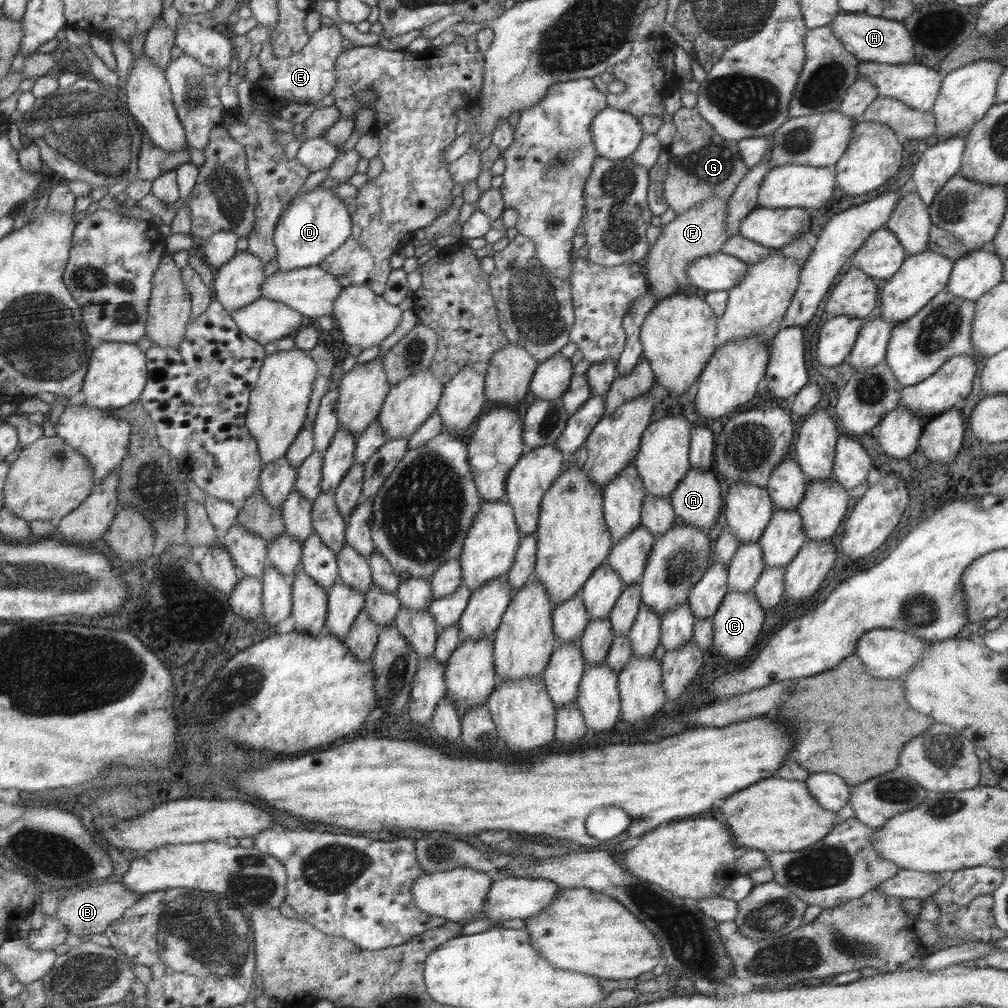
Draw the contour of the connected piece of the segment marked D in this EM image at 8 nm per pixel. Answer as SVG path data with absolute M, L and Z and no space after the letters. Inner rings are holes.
M320 184L301 195L295 195L279 215L273 242L279 271L288 271L309 265L318 265L323 258L331 255L348 238L351 221L345 203L331 189Z

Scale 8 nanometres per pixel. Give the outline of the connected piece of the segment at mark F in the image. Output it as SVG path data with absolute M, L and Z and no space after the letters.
M709 197L696 202L682 213L676 214L669 223L660 227L660 235L648 249L648 254L642 261L648 280L649 294L655 297L655 302L671 294L690 294L695 290L687 278L686 266L699 257L719 252L727 240L726 218L727 199Z

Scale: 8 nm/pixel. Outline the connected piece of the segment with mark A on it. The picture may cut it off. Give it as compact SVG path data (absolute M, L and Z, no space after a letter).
M689 467L670 494L675 517L687 526L708 533L721 512L719 482L711 468Z

